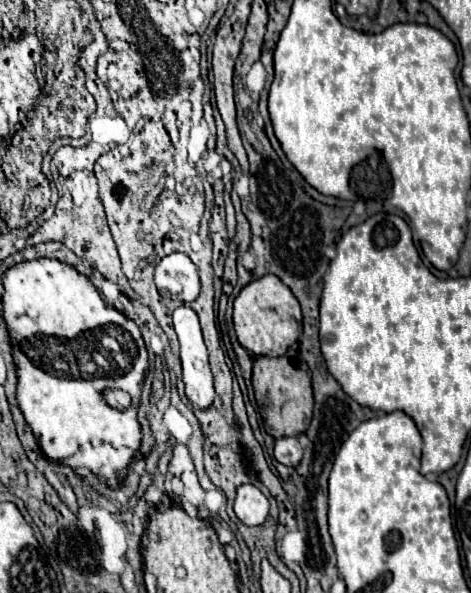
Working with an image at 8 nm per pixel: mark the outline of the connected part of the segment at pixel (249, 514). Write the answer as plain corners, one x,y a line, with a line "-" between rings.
241,484
235,498
235,514
247,526
261,526
267,518
269,502
253,484

